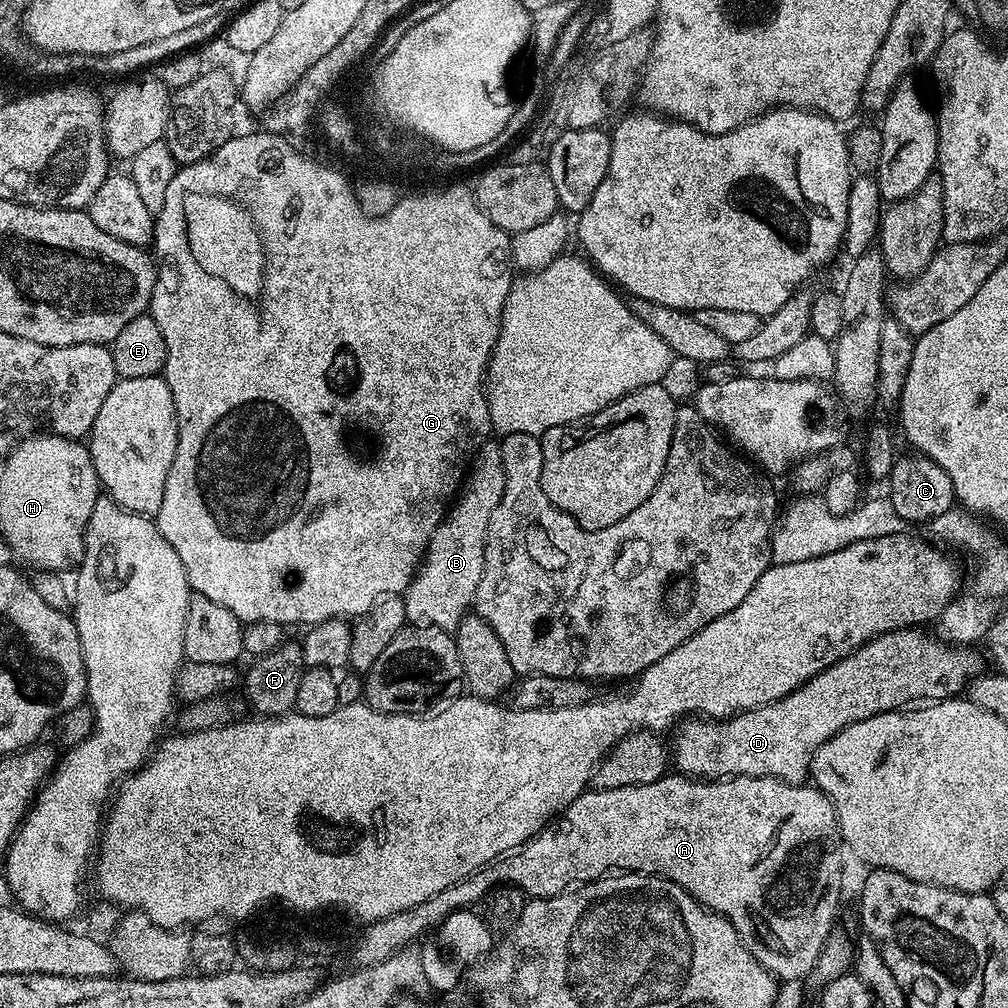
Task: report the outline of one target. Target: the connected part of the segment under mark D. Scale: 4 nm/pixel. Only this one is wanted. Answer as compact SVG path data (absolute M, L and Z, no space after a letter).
M919 627L898 628L894 632L883 632L881 636L876 636L872 640L866 641L858 650L854 650L846 658L834 662L828 668L822 670L814 678L806 681L798 690L786 694L786 698L777 700L775 704L766 704L761 708L755 708L749 712L737 712L735 716L730 716L726 720L715 721L711 718L688 718L675 729L672 744L670 740L670 760L677 773L689 778L699 778L702 780L723 780L729 776L773 776L775 780L785 780L787 784L804 784L809 779L812 771L812 759L819 748L823 746L834 734L841 732L846 726L854 722L862 722L871 716L877 716L883 712L894 712L907 709L917 702L939 702L959 697L967 689L970 681L981 671L980 656L976 652L971 652L968 646L953 646L935 635L929 634Z

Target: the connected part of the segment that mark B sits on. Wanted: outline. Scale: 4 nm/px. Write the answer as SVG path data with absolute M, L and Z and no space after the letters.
M485 439L476 451L470 471L459 489L458 499L434 530L416 575L408 583L407 592L403 593L409 625L454 630L469 615L484 569L490 514L498 510L498 502L502 502L505 490L506 470L502 466L502 450L495 439Z

